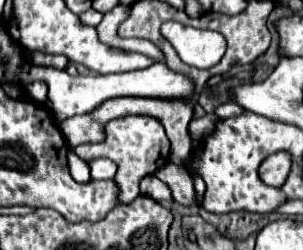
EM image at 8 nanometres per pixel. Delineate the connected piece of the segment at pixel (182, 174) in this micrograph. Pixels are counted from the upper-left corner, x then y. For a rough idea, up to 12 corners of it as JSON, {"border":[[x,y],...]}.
{"border":[[167,163],[155,173],[179,205],[198,205],[187,167]]}

